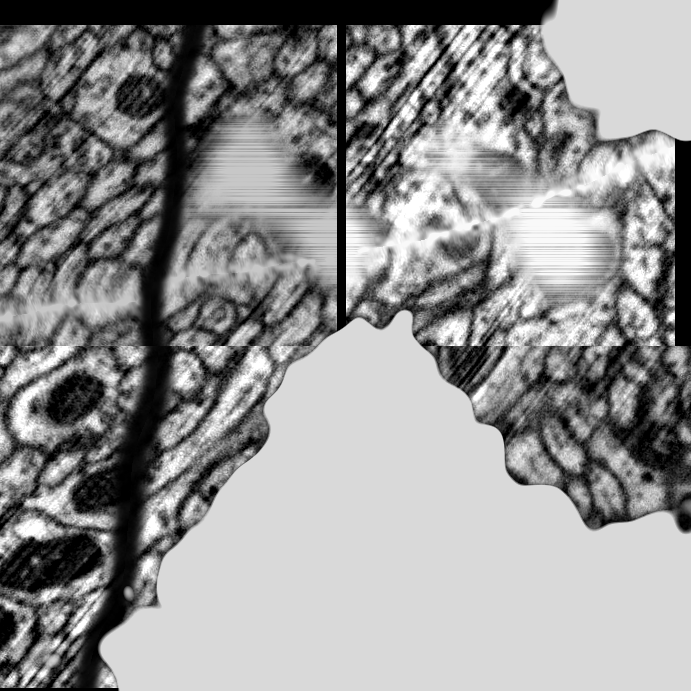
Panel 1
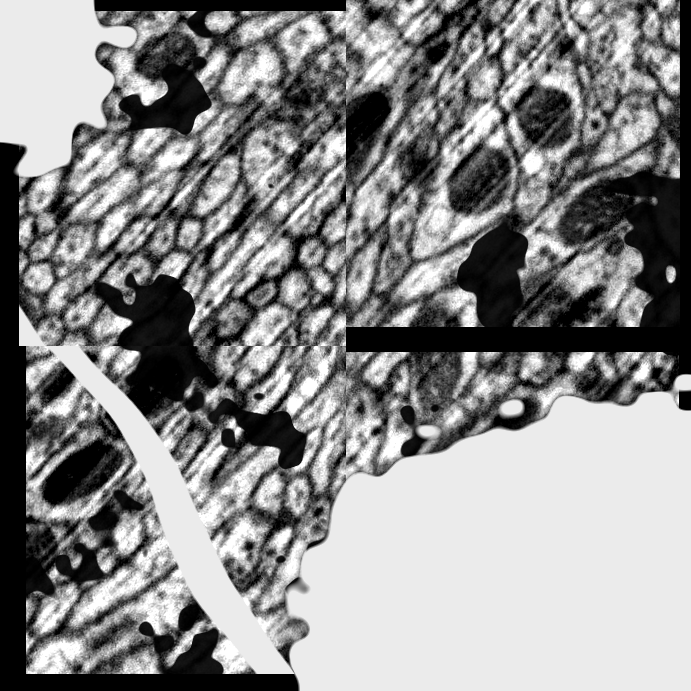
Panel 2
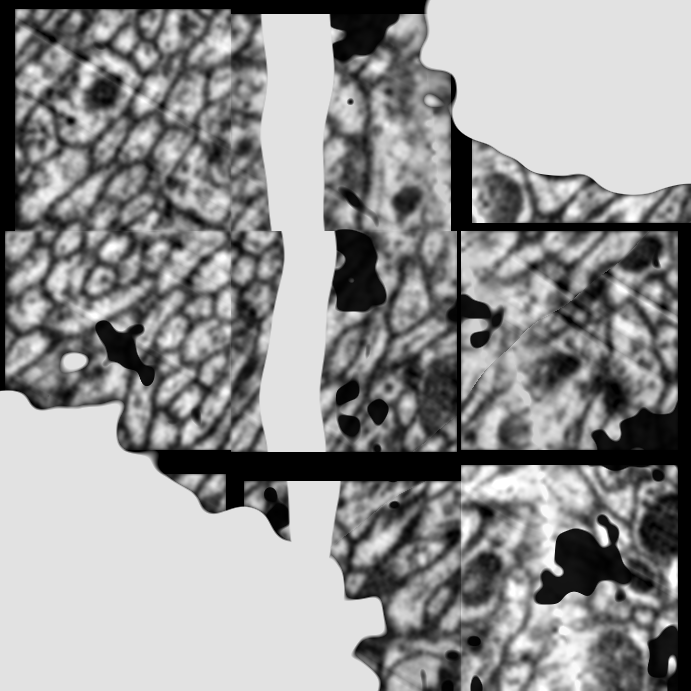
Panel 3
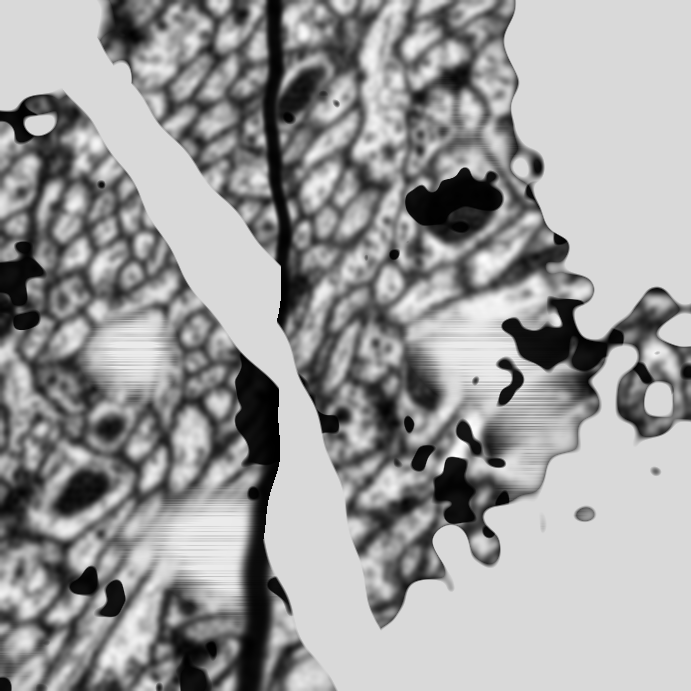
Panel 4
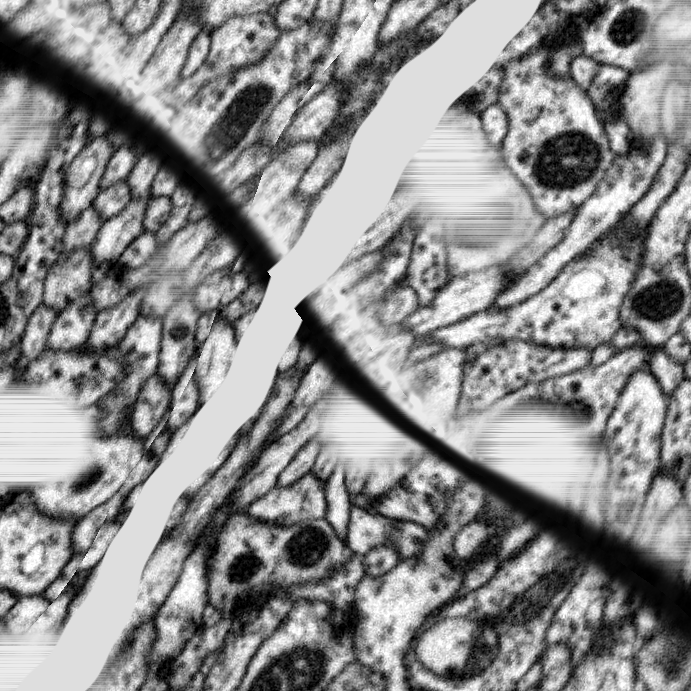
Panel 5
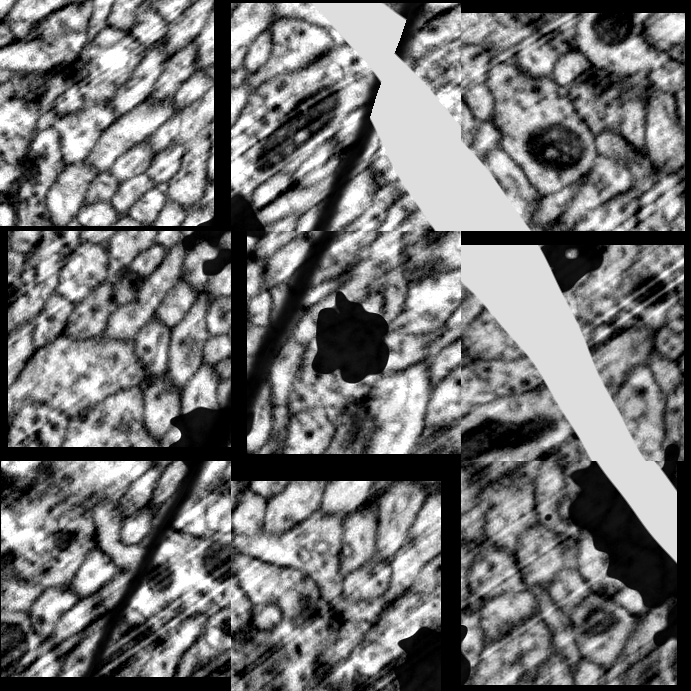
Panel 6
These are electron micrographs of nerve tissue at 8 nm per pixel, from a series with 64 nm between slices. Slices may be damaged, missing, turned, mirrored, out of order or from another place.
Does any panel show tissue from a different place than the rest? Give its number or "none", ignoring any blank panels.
none

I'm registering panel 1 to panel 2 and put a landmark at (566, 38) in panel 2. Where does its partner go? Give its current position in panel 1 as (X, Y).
(521, 98)

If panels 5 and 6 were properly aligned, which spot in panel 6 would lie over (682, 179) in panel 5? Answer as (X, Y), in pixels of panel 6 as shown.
(665, 172)

